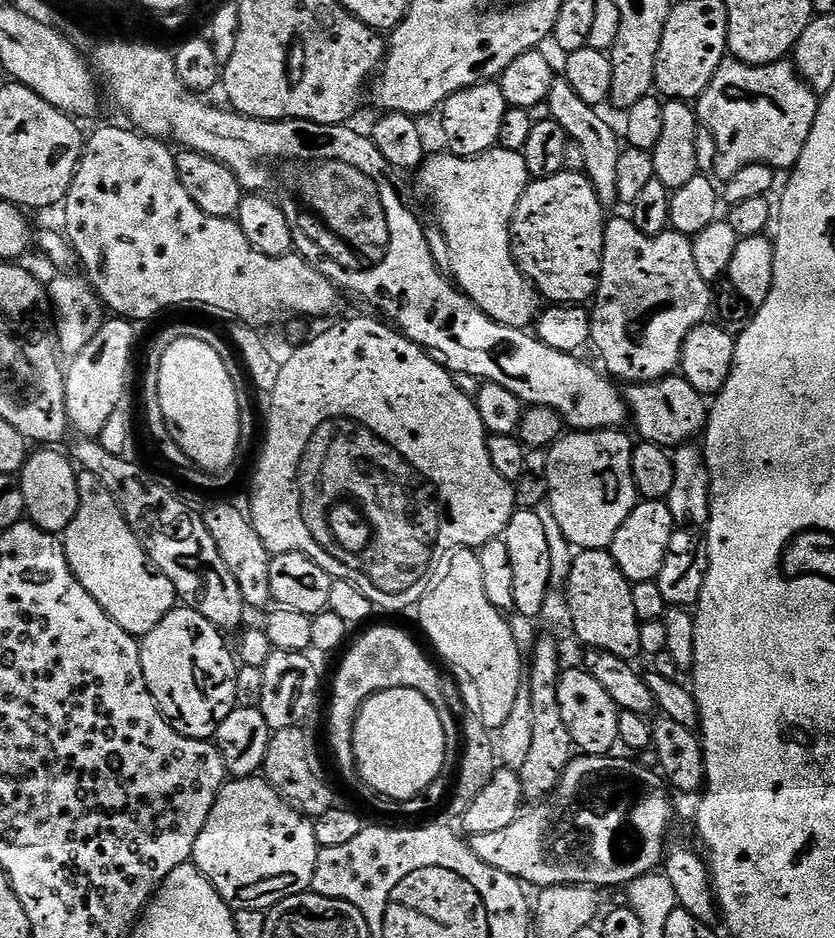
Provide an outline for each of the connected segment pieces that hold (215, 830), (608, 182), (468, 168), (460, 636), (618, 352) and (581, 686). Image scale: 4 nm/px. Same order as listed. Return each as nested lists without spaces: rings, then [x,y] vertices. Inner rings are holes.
[[[259,775],[232,778],[221,788],[198,842],[194,842],[191,863],[218,890],[229,908],[235,910],[265,910],[291,896],[309,891],[314,878],[314,866],[321,847],[316,842],[314,823],[304,813],[296,811],[272,785]]]
[[[557,78],[552,83],[546,104],[547,107],[552,107],[551,119],[560,123],[569,141],[578,149],[579,159],[580,156],[584,159],[582,171],[594,186],[600,203],[608,210],[612,210],[614,206],[617,207],[620,198],[618,194],[618,158],[622,151],[622,140],[617,129],[615,132],[608,125],[608,120],[600,113],[599,107],[584,102],[574,90],[574,86],[566,79]]]
[[[499,146],[480,156],[443,155],[429,155],[418,175],[421,184],[432,195],[432,204],[436,207],[436,216],[440,219],[444,240],[448,243],[448,256],[452,259],[451,275],[460,291],[469,296],[473,304],[481,308],[487,316],[508,326],[527,329],[530,322],[535,321],[542,311],[542,297],[516,264],[516,258],[512,254],[511,226],[514,210],[530,183],[523,155]]]
[[[457,548],[447,557],[443,565],[444,573],[435,577],[436,585],[425,591],[420,599],[420,624],[428,635],[430,643],[436,647],[436,652],[444,660],[449,660],[460,672],[465,672],[472,679],[476,692],[480,695],[480,720],[490,730],[499,730],[510,718],[510,710],[514,710],[514,702],[522,695],[522,677],[526,668],[520,665],[520,644],[508,625],[509,617],[497,610],[486,598],[486,586],[482,586],[482,562],[479,555],[471,548]]]
[[[609,219],[604,225],[604,257],[602,258],[602,270],[600,271],[600,281],[596,287],[594,305],[594,323],[592,325],[591,343],[596,344],[600,351],[600,356],[604,359],[603,367],[607,369],[613,377],[621,376],[627,382],[643,382],[645,380],[660,380],[664,376],[671,376],[679,369],[680,355],[684,350],[686,338],[697,328],[699,324],[705,323],[709,319],[708,311],[712,308],[712,292],[709,281],[698,274],[698,266],[694,266],[694,250],[689,237],[684,236],[681,232],[675,230],[665,230],[659,232],[657,236],[647,236],[642,230],[638,230],[631,219],[624,220]]]
[[[583,667],[561,671],[560,681],[556,684],[558,690],[558,706],[562,710],[562,722],[566,722],[566,730],[570,730],[570,738],[573,745],[583,755],[586,756],[607,756],[613,751],[612,747],[617,747],[620,735],[618,734],[618,718],[621,709],[616,707],[614,698],[610,698],[610,694],[606,694],[606,690],[602,690],[602,685],[598,683],[598,678],[594,678],[591,672]]]

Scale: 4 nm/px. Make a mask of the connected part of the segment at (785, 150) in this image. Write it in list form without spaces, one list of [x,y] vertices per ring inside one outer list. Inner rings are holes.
[[[735,58],[725,59],[698,101],[699,119],[706,122],[716,143],[715,175],[727,178],[751,164],[792,169],[806,146],[806,138],[810,138],[819,109],[817,93],[791,63],[744,64]]]

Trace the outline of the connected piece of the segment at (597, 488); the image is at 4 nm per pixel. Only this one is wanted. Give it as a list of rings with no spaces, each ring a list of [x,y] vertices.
[[[602,428],[592,432],[569,431],[560,436],[547,449],[546,483],[547,503],[552,504],[554,515],[562,526],[565,537],[584,550],[608,550],[614,542],[614,534],[630,518],[638,503],[638,493],[632,473],[632,449],[634,440],[624,430]]]

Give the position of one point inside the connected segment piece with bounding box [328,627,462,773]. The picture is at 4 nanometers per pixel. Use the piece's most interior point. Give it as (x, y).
(382, 658)

